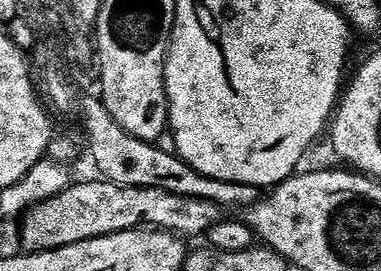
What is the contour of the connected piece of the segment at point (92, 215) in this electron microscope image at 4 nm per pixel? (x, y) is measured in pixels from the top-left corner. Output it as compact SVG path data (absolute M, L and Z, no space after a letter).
M104 180L96 181L68 185L57 196L32 206L22 215L23 227L19 230L19 238L24 246L22 249L28 254L40 254L46 250L65 248L69 244L143 227L170 230L180 236L203 236L221 221L220 207L205 200L177 196L153 188L125 188Z

